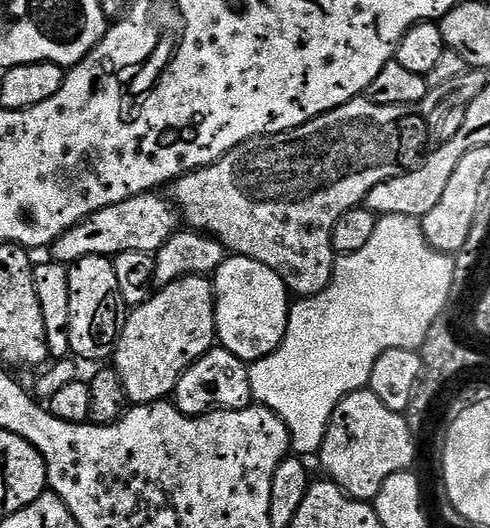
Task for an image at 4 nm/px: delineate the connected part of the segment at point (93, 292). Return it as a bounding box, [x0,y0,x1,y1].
[69,256,124,362]

